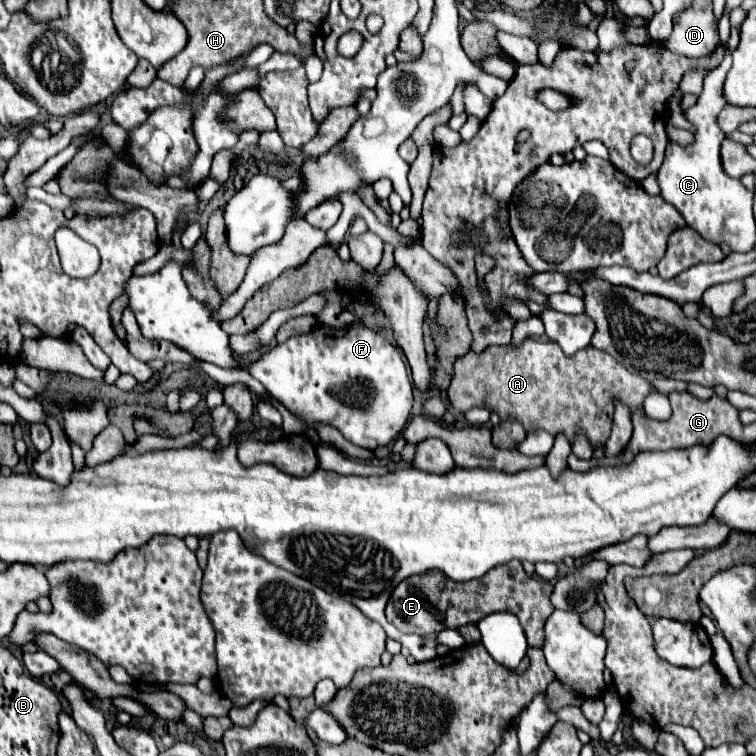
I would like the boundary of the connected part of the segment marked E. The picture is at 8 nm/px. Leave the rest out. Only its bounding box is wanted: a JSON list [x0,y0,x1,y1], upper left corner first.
[385,561,555,649]

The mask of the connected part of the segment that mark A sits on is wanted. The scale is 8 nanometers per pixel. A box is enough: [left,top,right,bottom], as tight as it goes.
[447,339,653,447]

